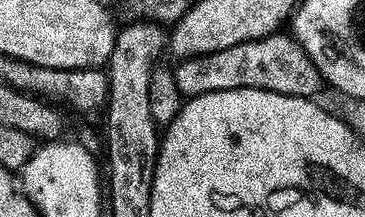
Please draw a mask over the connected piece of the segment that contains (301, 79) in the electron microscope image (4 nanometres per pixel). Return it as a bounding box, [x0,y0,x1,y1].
[173,32,323,99]

